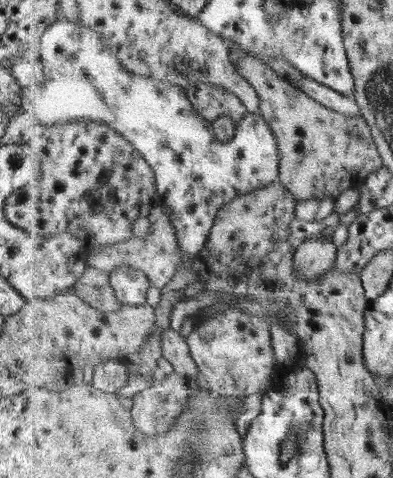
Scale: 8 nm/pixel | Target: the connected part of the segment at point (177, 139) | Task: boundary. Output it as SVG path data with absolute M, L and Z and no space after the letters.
M63 18L61 21L56 22L54 26L48 28L48 31L42 36L42 40L43 42L41 44L35 45L35 52L41 56L42 64L40 64L40 68L46 70L46 76L36 76L36 72L32 74L30 71L22 73L18 92L19 104L17 112L24 113L27 122L44 122L46 125L71 124L81 121L107 125L109 128L115 129L116 132L126 140L130 141L134 147L136 147L136 150L144 155L144 158L154 169L155 175L157 176L156 191L162 196L163 204L166 204L166 206L174 210L174 214L172 214L172 224L176 226L176 236L180 238L180 246L182 246L185 254L195 255L204 250L210 230L212 230L212 224L214 224L214 220L216 220L216 217L219 215L219 210L222 209L225 204L231 203L232 200L244 194L267 187L270 183L279 180L280 170L282 168L282 166L280 166L282 153L280 153L280 147L275 133L272 131L271 126L267 124L264 115L260 115L260 112L246 113L244 119L240 119L234 128L233 140L226 143L216 139L213 124L209 124L209 122L196 111L194 105L192 105L192 101L188 99L186 88L163 79L152 78L152 80L150 80L151 77L132 74L132 71L126 70L126 66L122 63L122 60L119 60L118 56L115 56L114 52L110 50L106 41L104 41L104 37L96 31L79 25L77 22L64 20Z

